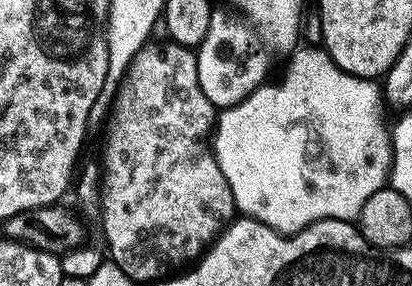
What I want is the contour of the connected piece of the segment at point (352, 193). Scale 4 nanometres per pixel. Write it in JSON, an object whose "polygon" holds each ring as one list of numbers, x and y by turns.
{"polygon":[[317,45,295,49,289,55,290,63,282,74,282,79,275,86,263,84,253,90,243,102,235,106,225,107,217,115,216,133,212,138,212,149,218,158,220,168,232,188,235,207,245,217,253,218,256,222,263,222,268,228,277,230,287,236,299,234,306,226,312,225,325,218,340,218,343,220,357,219,362,211,362,205,372,196,372,192,383,189,387,185,386,177,390,174,390,134,386,131,386,122,382,119,382,106,384,107,384,94,377,81,368,78,357,78,354,74,344,72,332,60,332,56,324,48]]}

